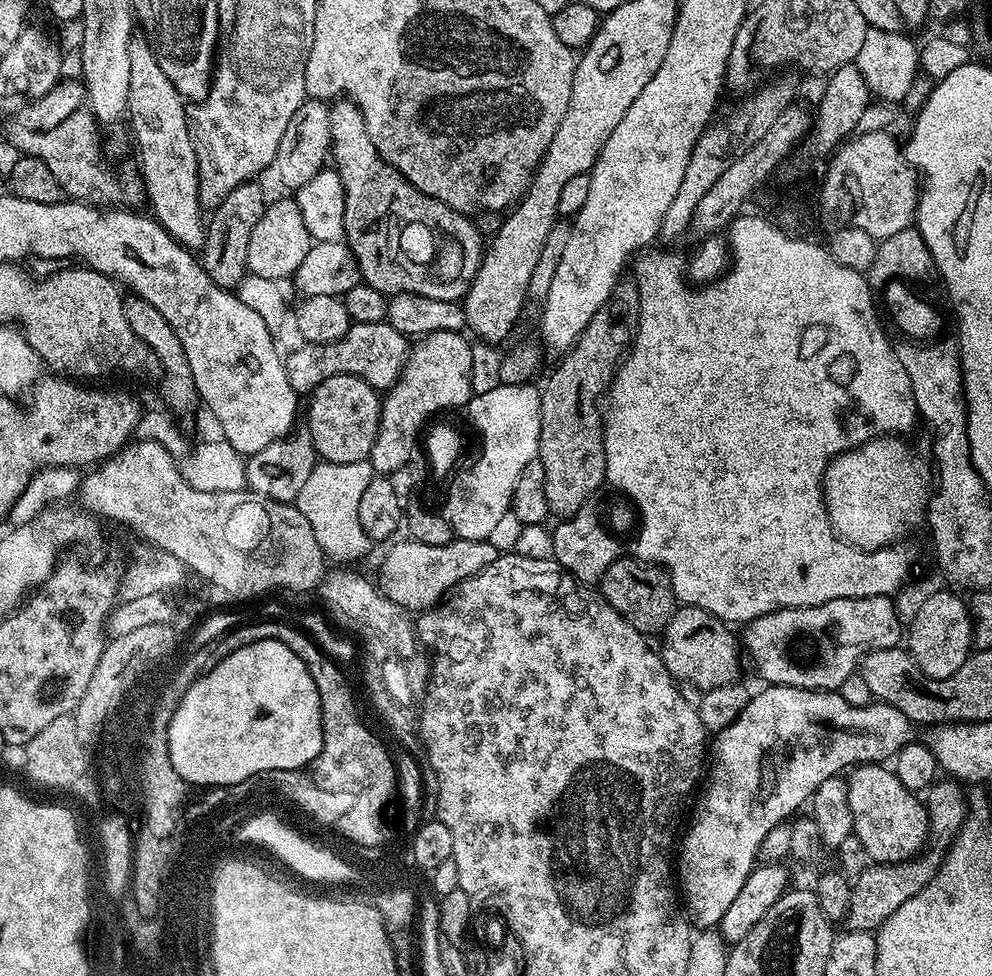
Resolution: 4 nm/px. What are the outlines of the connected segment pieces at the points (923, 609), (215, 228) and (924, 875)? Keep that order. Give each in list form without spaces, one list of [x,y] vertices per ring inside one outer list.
[[[938,590],[926,602],[915,606],[912,621],[906,624],[906,651],[923,676],[935,680],[948,678],[966,662],[973,651],[970,608],[955,596],[955,591]]]
[[[260,182],[229,187],[222,203],[217,208],[211,209],[210,219],[204,229],[204,247],[198,252],[200,267],[220,288],[235,289],[237,287],[235,284],[248,272],[246,246],[258,218],[262,218],[266,207],[264,188],[256,183]]]
[[[913,858],[903,864],[869,863],[862,874],[851,881],[850,906],[846,917],[846,928],[850,932],[872,932],[883,924],[884,920],[898,910],[907,899],[914,898],[937,871],[937,861]]]

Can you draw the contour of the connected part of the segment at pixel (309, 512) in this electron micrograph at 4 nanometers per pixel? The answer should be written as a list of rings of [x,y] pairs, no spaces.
[[[363,460],[345,464],[320,462],[310,478],[306,478],[306,486],[302,486],[294,503],[306,522],[310,522],[310,530],[314,530],[314,538],[318,538],[318,546],[325,557],[360,560],[374,548],[374,541],[368,537],[366,530],[362,530],[362,522],[358,522],[358,502],[362,502],[362,493],[366,486],[370,486],[373,475],[371,463]]]

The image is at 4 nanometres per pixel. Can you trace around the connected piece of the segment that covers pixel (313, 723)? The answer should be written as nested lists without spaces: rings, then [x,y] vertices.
[[[263,640],[262,642],[247,644],[234,650],[226,658],[222,658],[222,662],[218,662],[218,666],[205,672],[203,676],[197,678],[189,686],[168,720],[166,754],[168,754],[169,762],[172,763],[173,769],[171,771],[188,786],[235,786],[238,782],[242,782],[252,775],[258,775],[262,771],[294,770],[295,768],[306,767],[312,760],[318,758],[322,748],[322,706],[318,698],[318,686],[314,682],[314,678],[310,678],[310,670],[302,662],[302,658],[298,658],[298,654],[294,654],[294,650],[290,650],[290,646],[282,646],[282,642],[277,640]]]

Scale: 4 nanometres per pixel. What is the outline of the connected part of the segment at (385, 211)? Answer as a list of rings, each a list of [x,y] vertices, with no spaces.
[[[340,98],[329,107],[331,159],[336,159],[334,171],[340,176],[344,187],[344,233],[343,239],[352,249],[352,256],[360,268],[360,279],[374,290],[385,294],[404,293],[425,296],[428,299],[463,301],[468,293],[481,259],[486,251],[480,232],[463,212],[448,208],[440,200],[422,194],[392,165],[386,163],[374,146],[366,130],[366,122],[360,107],[350,99]]]

